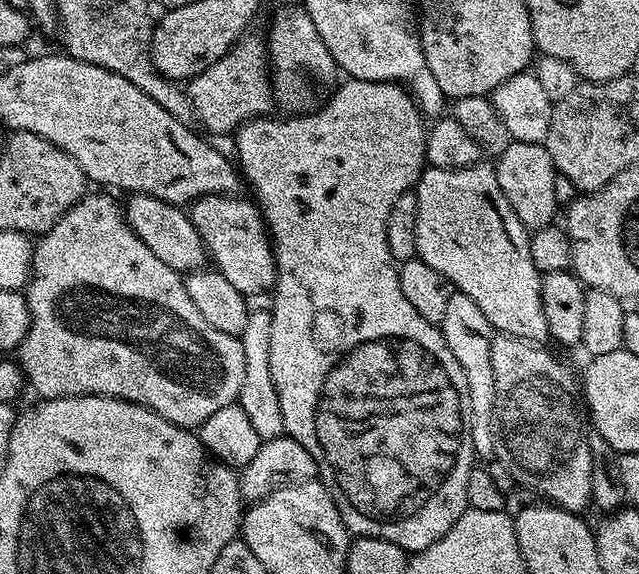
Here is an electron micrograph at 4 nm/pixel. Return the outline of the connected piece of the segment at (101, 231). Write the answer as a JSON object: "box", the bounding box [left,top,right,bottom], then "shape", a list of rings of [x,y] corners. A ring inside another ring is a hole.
{"box":[17,192,245,430],"shape":[[[88,192],[52,229],[34,242],[29,280],[25,285],[31,325],[23,337],[23,342],[19,344],[17,364],[23,370],[26,384],[30,388],[32,385],[40,393],[38,395],[40,398],[116,397],[129,403],[145,405],[157,415],[161,415],[161,419],[179,425],[183,429],[198,430],[199,426],[205,423],[205,419],[209,419],[209,415],[221,411],[221,407],[229,407],[238,402],[241,383],[245,383],[245,351],[242,340],[225,331],[217,331],[217,327],[211,326],[203,318],[201,311],[197,311],[196,305],[193,304],[193,299],[189,299],[186,280],[176,269],[161,263],[161,259],[157,259],[157,255],[149,251],[149,247],[145,247],[145,243],[127,221],[120,202],[118,205],[113,198],[106,197],[106,195],[111,196],[106,192],[95,192],[99,193]]]}

